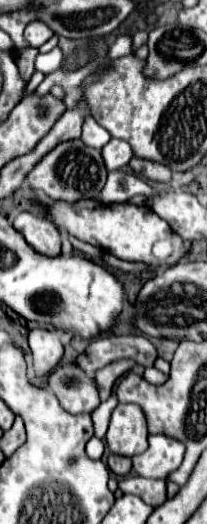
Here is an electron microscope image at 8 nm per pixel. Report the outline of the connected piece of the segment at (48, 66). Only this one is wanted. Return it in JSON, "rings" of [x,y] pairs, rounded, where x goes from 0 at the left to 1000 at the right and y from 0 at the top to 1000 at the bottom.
{"rings":[[[275,88],[227,103],[188,103],[188,126],[169,126],[169,134],[217,143],[285,132],[304,115],[304,101]]]}

